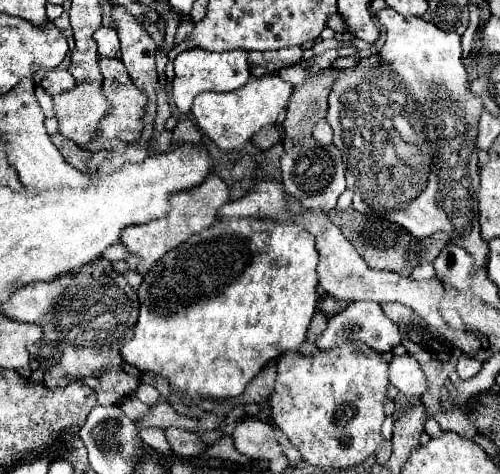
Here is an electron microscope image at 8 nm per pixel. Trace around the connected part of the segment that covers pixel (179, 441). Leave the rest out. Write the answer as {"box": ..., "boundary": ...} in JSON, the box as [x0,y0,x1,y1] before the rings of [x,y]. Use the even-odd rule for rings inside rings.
{"box":[164,427,208,457],"boundary":[[[168,427],[168,431],[164,429],[164,433],[166,433],[166,439],[168,439],[172,451],[182,455],[182,457],[196,457],[196,455],[200,455],[208,447],[202,441],[202,437],[198,437],[196,433],[190,433],[186,429]]]}

